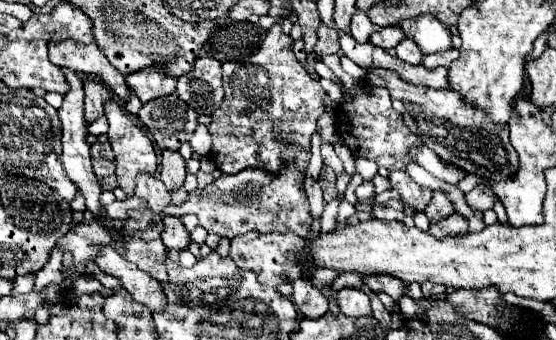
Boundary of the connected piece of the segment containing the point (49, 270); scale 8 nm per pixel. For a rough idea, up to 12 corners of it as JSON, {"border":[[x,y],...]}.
{"border":[[56,246],[47,264],[36,273],[33,291],[62,284],[63,254]]}

